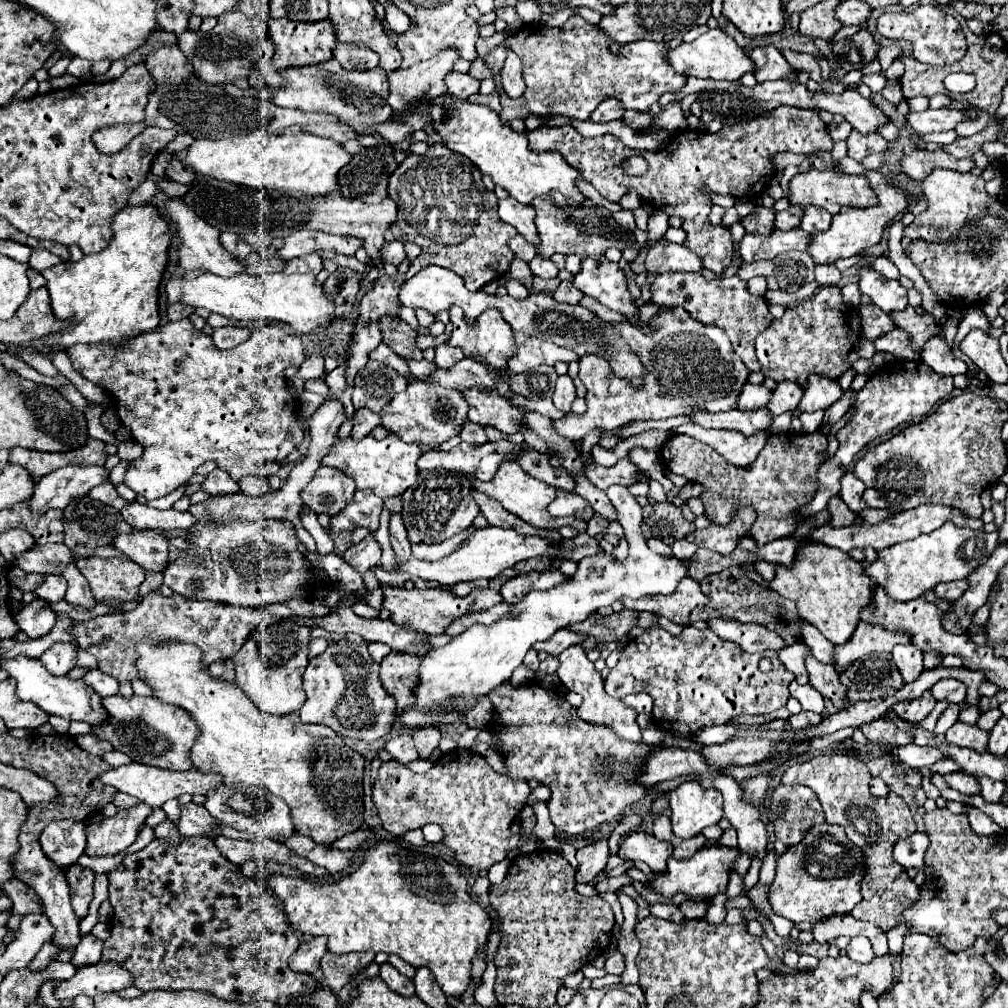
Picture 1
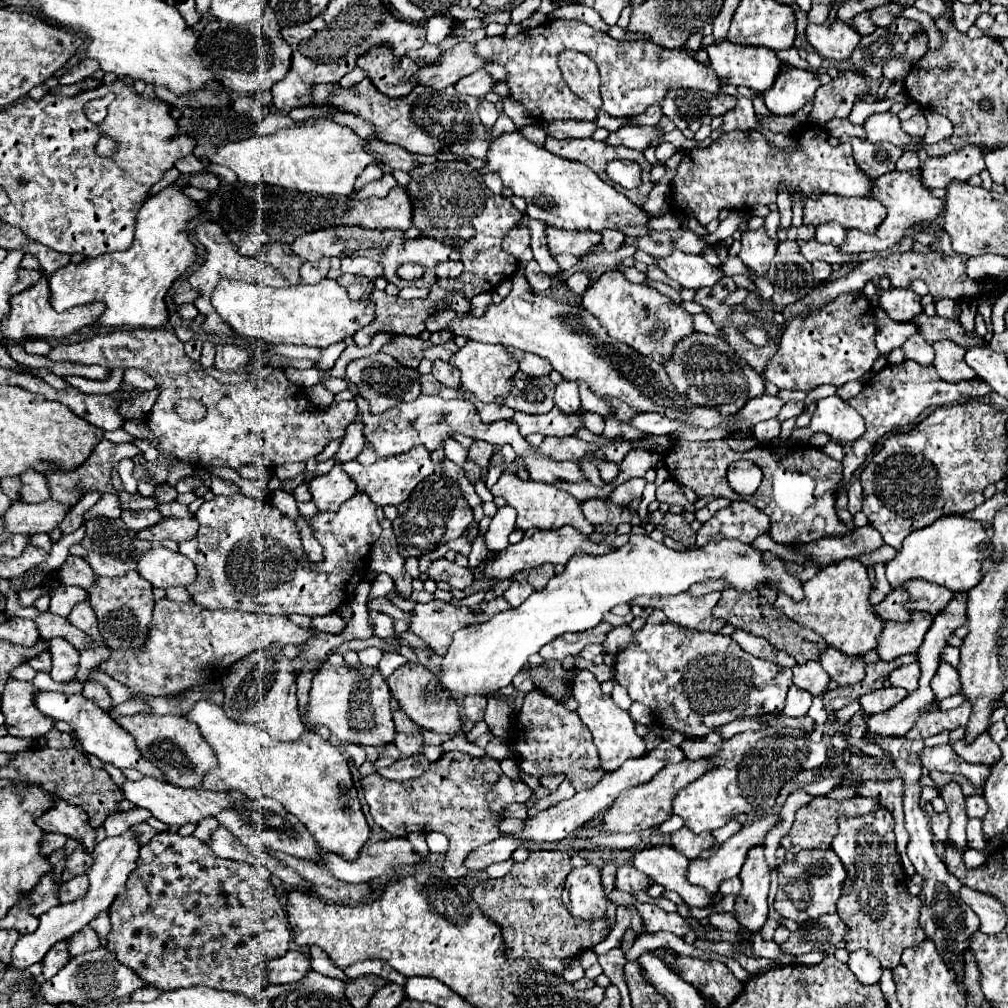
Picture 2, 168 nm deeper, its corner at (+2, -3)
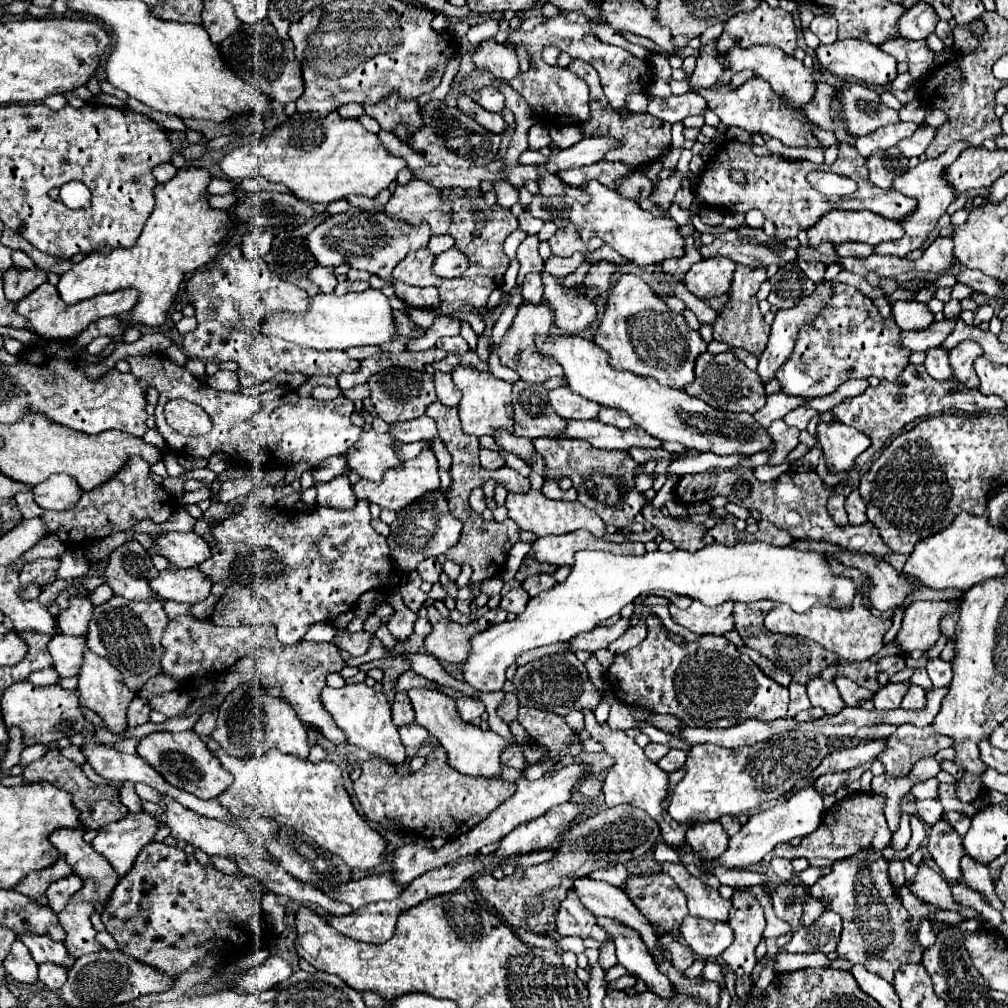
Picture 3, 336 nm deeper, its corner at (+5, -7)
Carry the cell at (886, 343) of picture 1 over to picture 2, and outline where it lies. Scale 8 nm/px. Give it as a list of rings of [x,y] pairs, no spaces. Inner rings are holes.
[[[921,334],[911,336],[905,344],[903,344],[905,356],[907,360],[915,360],[921,366],[933,366],[933,346],[925,342],[925,338],[921,338]]]

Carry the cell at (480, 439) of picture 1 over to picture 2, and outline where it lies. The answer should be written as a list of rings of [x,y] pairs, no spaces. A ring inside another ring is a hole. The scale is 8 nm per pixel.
[[[477,440],[477,442],[469,448],[469,458],[471,458],[475,464],[479,464],[479,466],[483,468],[483,466],[487,466],[487,464],[489,464],[489,460],[491,460],[493,452],[495,452],[493,444],[483,442],[483,440]]]

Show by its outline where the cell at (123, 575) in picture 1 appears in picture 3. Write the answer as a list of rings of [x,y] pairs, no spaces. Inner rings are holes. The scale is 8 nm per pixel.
[[[112,596],[108,602],[94,608],[92,620],[88,624],[86,644],[96,654],[102,654],[104,658],[114,664],[122,678],[126,680],[126,686],[130,686],[134,692],[142,688],[142,684],[158,674],[160,658],[162,658],[162,630],[166,628],[168,616],[162,608],[162,602],[158,598],[150,600],[126,600],[122,596]]]

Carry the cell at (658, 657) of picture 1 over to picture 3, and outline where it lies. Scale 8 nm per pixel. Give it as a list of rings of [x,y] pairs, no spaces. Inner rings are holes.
[[[650,614],[646,618],[646,626],[648,626],[648,636],[632,650],[624,654],[616,654],[612,666],[608,668],[610,690],[620,702],[628,706],[646,708],[654,714],[674,714],[686,726],[726,728],[726,726],[736,726],[738,722],[744,722],[746,718],[776,720],[776,718],[786,716],[788,688],[768,678],[758,666],[754,666],[754,662],[746,654],[738,652],[738,648],[724,636],[706,634],[706,636],[700,636],[696,642],[676,644],[670,640],[660,616]]]

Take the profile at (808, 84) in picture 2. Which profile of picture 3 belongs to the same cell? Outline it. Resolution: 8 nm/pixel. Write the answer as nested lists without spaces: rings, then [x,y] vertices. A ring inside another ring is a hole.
[[[818,82],[816,84],[816,94],[814,98],[802,106],[802,112],[806,114],[806,118],[810,118],[812,122],[816,122],[818,126],[822,126],[824,130],[832,130],[836,134],[836,140],[838,142],[848,142],[848,144],[854,144],[854,136],[850,136],[846,130],[844,130],[844,124],[840,118],[832,118],[830,116],[830,100],[832,100],[832,94],[834,88],[828,86],[828,84],[822,84]]]

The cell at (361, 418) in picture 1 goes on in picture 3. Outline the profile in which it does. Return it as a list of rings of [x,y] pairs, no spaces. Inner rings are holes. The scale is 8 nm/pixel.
[[[346,454],[330,456],[320,466],[314,468],[314,482],[328,482],[330,478],[336,478],[338,474],[346,472]]]

